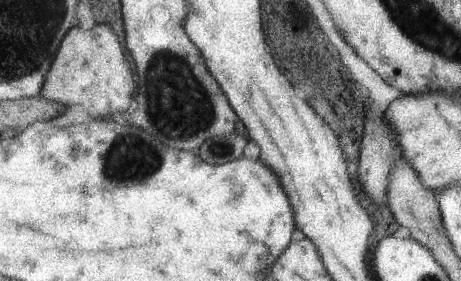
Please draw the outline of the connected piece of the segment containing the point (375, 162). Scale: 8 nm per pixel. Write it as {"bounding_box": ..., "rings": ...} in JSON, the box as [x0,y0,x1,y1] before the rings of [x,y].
{"bounding_box":[359,113,399,204],"rings":[[[385,113],[379,120],[367,120],[365,146],[361,158],[359,178],[369,196],[387,204],[387,188],[391,182],[391,172],[395,170],[395,160],[399,158],[399,134],[395,126],[385,118]]]}

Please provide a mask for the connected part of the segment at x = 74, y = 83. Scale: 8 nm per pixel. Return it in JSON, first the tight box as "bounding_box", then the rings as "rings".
{"bounding_box":[41,24,133,119],"rings":[[[99,24],[91,30],[74,26],[63,39],[59,52],[41,94],[47,100],[66,104],[68,107],[81,104],[94,119],[109,119],[116,112],[124,113],[133,106],[133,72],[125,60],[119,36],[107,26]]]}

